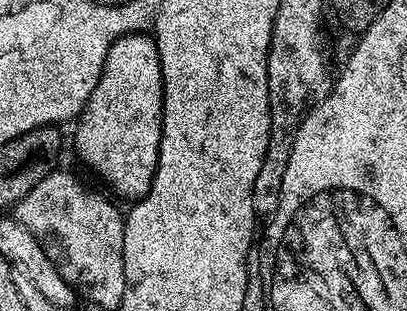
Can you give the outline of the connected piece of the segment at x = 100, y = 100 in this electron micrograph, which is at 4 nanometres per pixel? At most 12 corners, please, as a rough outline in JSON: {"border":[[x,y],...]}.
{"border":[[157,40],[111,45],[76,120],[78,157],[128,201],[151,189]]}

